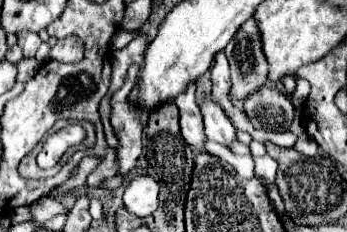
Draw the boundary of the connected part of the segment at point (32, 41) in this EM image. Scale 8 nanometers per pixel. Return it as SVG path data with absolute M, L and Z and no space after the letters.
M31 31L19 33L19 47L23 49L25 57L35 57L35 51L39 45L41 45L41 37L37 33L31 33Z

